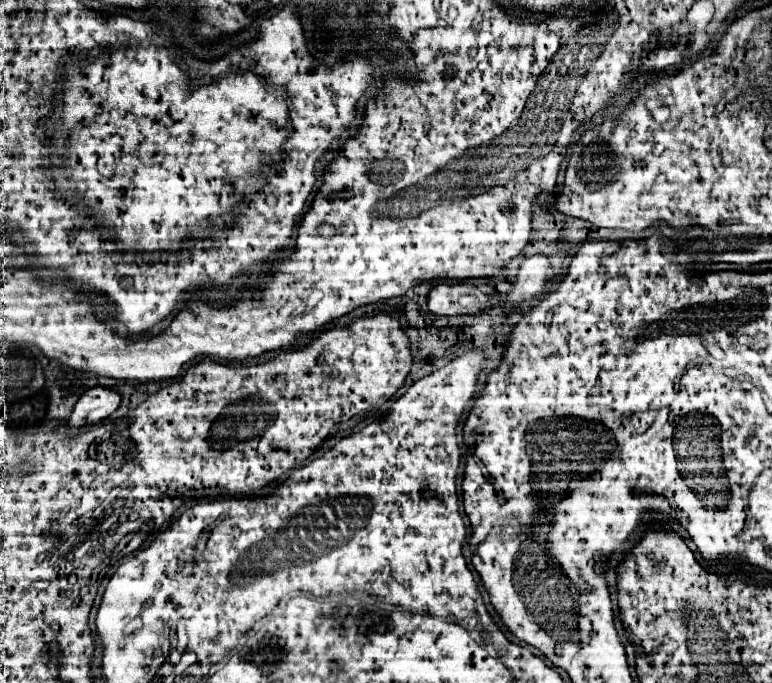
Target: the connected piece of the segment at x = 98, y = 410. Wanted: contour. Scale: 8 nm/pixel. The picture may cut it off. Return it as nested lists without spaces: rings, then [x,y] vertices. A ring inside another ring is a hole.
[[[91,387],[79,397],[71,413],[69,427],[95,425],[105,417],[109,417],[119,407],[119,403],[121,403],[121,395],[117,391],[107,387]]]

